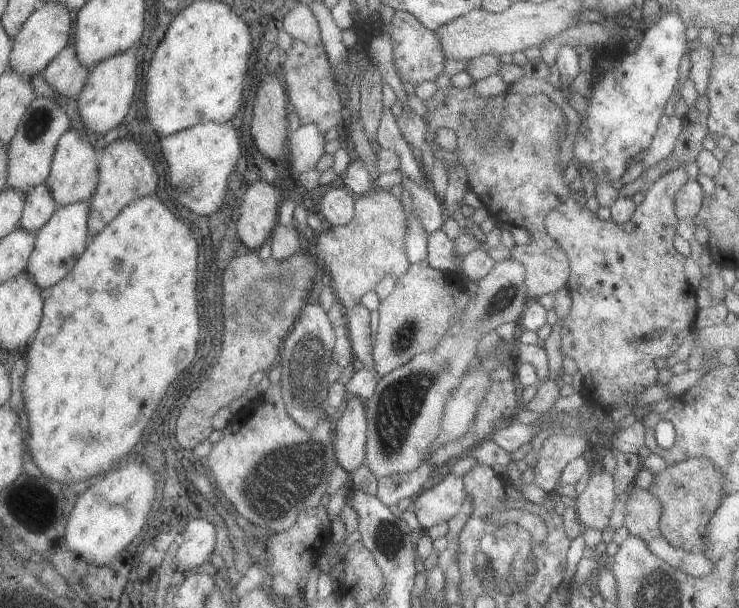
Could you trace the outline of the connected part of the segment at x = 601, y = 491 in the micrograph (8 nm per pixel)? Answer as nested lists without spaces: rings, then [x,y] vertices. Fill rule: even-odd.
[[[601,468],[591,471],[587,486],[575,499],[577,522],[603,531],[608,526],[615,500],[612,474]]]

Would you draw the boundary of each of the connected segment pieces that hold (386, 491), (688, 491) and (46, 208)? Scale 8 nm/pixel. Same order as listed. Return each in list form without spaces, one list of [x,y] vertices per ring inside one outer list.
[[[427,458],[410,472],[394,473],[378,479],[375,497],[389,507],[404,498],[414,498],[434,471],[439,470]]]
[[[691,457],[666,465],[648,487],[649,494],[659,501],[658,529],[661,536],[675,549],[692,553],[704,551],[706,524],[722,499],[721,473],[703,457]]]
[[[43,182],[25,195],[17,228],[35,233],[51,218],[58,206]]]

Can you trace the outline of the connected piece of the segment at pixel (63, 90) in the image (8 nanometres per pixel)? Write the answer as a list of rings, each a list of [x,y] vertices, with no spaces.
[[[67,44],[40,72],[40,76],[53,92],[59,94],[59,101],[62,102],[63,97],[76,98],[83,88],[88,72],[89,68],[79,64],[76,59],[73,46]]]

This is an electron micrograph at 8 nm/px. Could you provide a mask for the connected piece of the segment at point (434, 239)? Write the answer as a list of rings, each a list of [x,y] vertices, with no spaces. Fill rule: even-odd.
[[[440,229],[428,234],[424,260],[430,268],[459,273],[461,256],[455,254],[453,240],[449,240]]]

